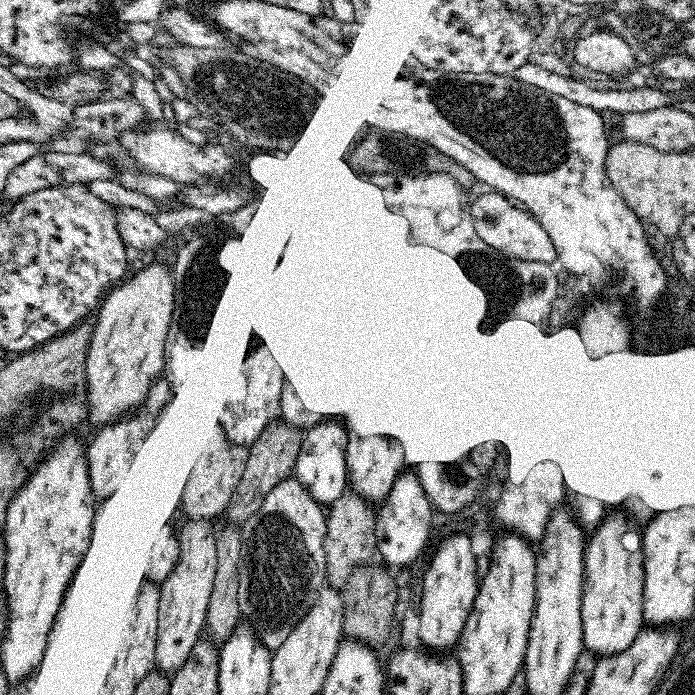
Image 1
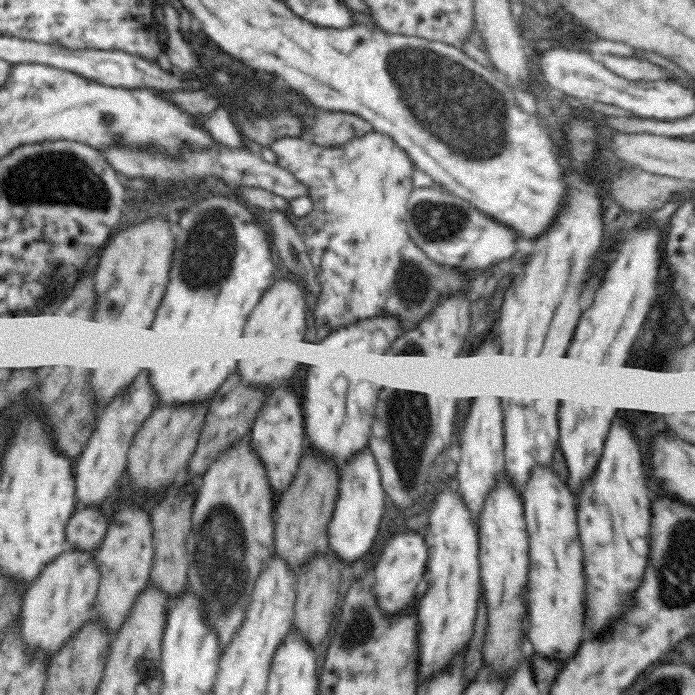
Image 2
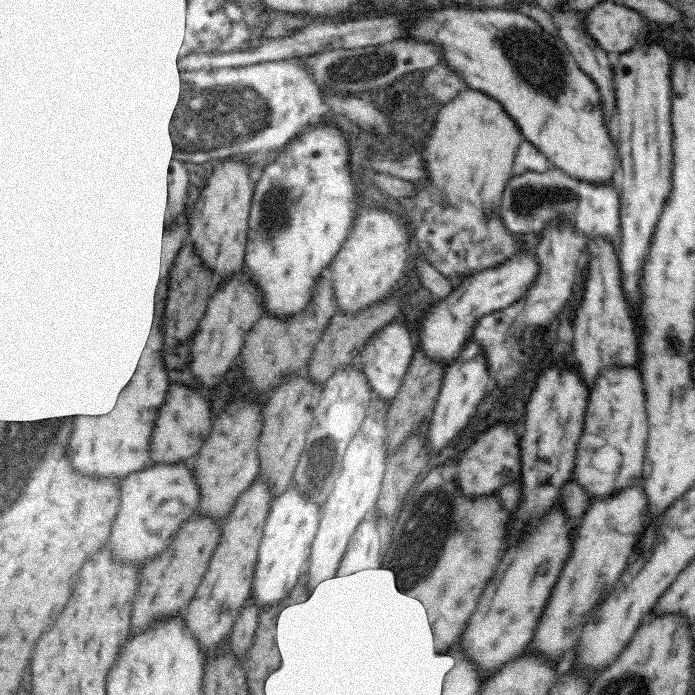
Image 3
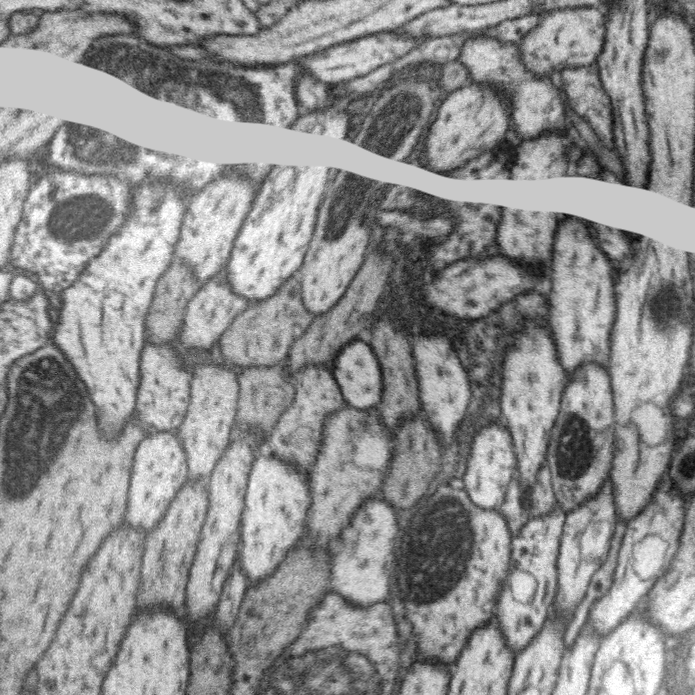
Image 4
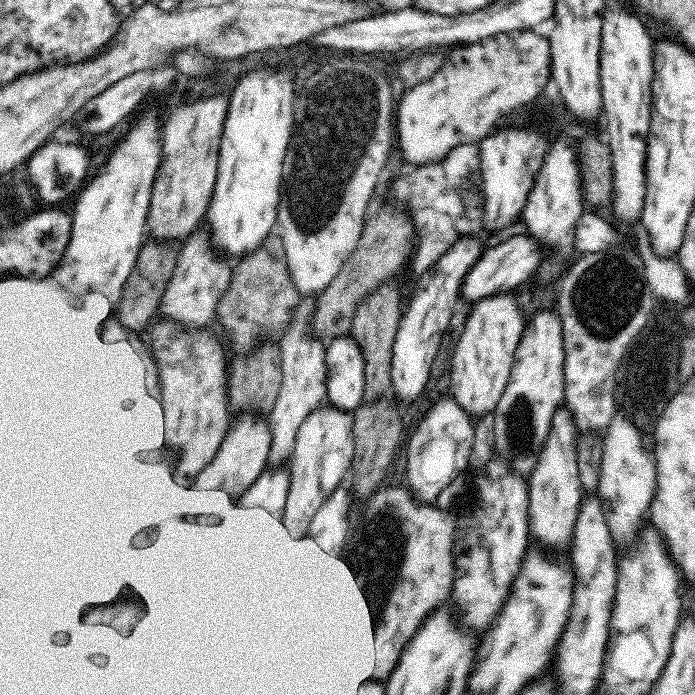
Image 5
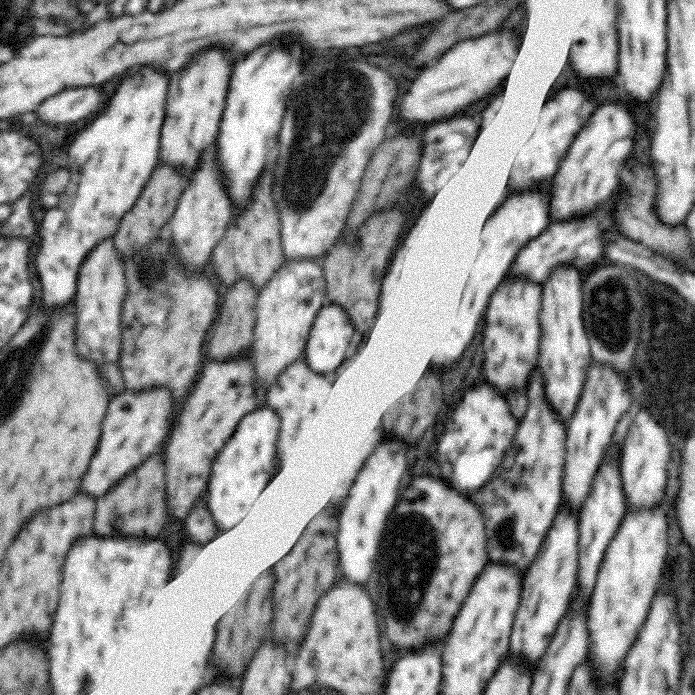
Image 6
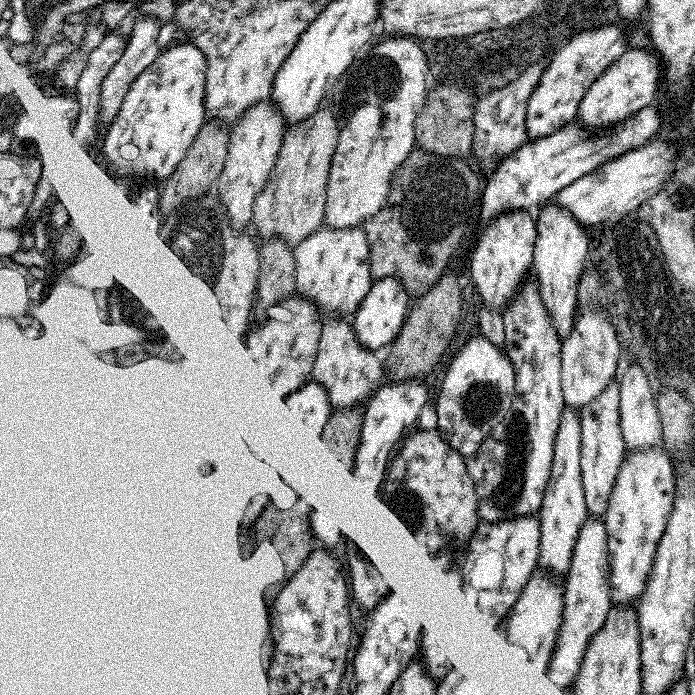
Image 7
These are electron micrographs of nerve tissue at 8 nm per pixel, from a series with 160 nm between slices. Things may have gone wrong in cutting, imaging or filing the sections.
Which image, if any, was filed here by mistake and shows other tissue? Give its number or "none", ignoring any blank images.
none

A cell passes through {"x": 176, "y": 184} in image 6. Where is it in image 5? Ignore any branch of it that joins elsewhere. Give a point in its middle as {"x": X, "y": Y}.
{"x": 146, "y": 285}

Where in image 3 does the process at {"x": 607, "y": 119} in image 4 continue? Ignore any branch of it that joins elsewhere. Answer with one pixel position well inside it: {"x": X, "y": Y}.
{"x": 591, "y": 60}

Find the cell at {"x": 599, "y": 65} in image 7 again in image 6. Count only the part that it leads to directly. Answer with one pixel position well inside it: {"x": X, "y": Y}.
{"x": 541, "y": 139}

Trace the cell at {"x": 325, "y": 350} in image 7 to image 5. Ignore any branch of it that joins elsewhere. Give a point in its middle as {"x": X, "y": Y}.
{"x": 325, "y": 447}

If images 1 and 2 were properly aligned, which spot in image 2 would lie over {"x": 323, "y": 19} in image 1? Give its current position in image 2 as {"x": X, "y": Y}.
{"x": 324, "y": 23}

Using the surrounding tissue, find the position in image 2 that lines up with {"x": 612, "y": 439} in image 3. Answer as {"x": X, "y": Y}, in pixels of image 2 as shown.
{"x": 496, "y": 513}

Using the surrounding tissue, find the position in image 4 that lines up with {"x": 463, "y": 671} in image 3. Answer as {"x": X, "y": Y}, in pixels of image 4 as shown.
{"x": 488, "y": 684}

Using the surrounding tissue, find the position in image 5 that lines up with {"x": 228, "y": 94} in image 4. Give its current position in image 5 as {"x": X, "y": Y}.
{"x": 154, "y": 136}

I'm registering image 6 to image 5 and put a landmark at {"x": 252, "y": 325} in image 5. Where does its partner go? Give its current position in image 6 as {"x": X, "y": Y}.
{"x": 231, "y": 315}

